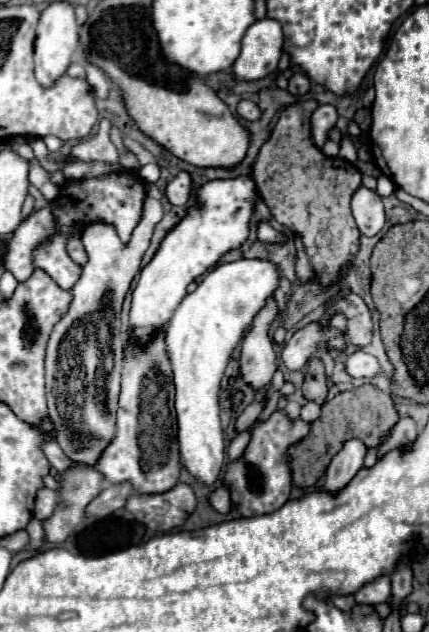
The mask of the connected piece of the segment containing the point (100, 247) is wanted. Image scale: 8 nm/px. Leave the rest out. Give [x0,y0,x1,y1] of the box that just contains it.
[46,185,162,465]

